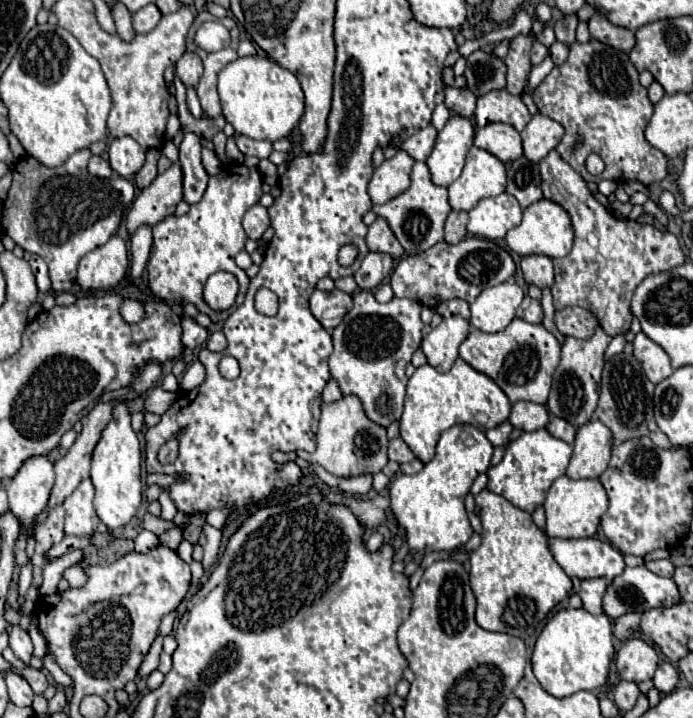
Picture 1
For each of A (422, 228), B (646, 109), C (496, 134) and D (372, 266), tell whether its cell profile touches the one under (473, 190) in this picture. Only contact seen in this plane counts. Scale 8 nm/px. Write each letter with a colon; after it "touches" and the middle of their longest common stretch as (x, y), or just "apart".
A: touches (447, 199)
B: apart
C: touches (490, 153)
D: apart

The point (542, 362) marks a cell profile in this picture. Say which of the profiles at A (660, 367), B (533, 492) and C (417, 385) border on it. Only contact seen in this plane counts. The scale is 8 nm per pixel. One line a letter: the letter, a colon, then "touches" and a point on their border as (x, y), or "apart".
A: apart
B: apart
C: touches (487, 375)

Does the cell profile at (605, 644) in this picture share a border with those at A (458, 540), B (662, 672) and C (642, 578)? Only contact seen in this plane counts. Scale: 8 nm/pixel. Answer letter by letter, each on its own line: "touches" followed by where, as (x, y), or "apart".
A: apart
B: apart
C: touches (607, 616)

